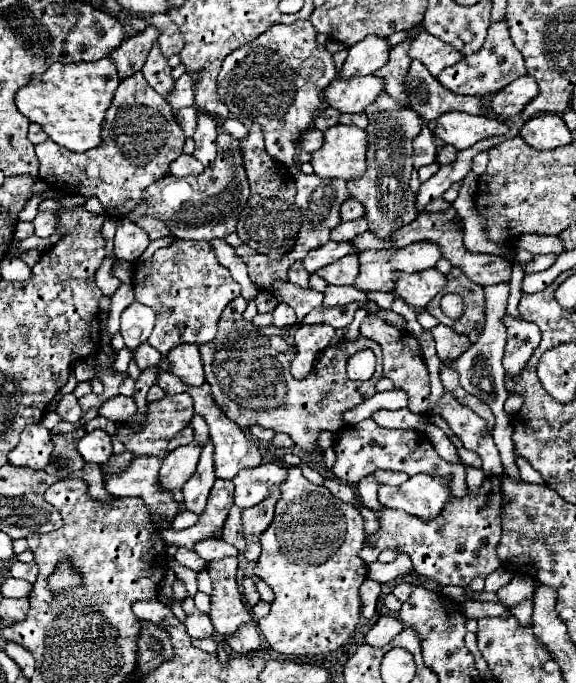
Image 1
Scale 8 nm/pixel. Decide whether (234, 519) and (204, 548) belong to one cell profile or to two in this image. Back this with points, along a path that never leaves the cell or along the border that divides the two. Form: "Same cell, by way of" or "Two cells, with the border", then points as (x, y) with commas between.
Two cells, with the border (222, 537), (222, 539), (225, 540), (225, 542), (228, 542), (229, 544), (235, 546), (235, 548), (237, 548), (237, 550), (240, 553)

